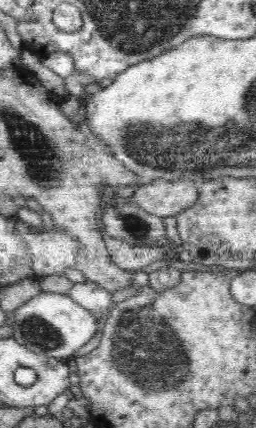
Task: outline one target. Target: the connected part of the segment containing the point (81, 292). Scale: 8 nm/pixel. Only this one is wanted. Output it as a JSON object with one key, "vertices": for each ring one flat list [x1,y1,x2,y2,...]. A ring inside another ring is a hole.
{"vertices":[[88,280,86,283,74,283,68,294,78,305,91,310,97,320,108,317,114,307,112,294]]}

